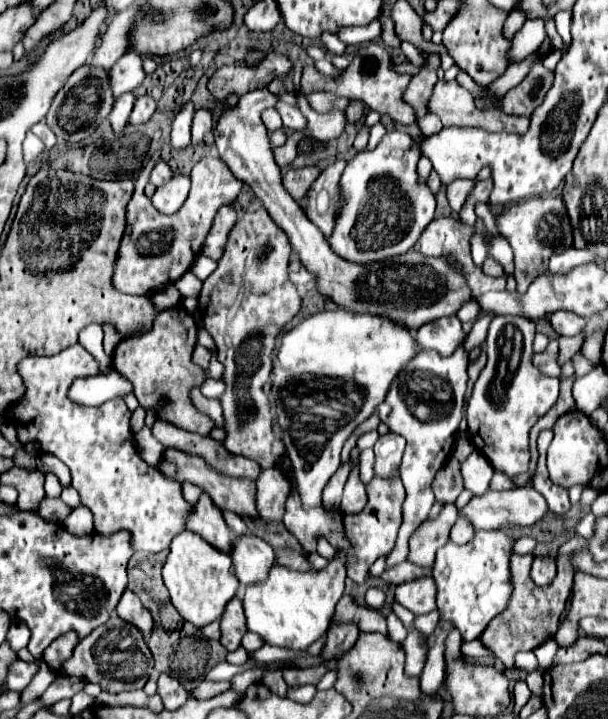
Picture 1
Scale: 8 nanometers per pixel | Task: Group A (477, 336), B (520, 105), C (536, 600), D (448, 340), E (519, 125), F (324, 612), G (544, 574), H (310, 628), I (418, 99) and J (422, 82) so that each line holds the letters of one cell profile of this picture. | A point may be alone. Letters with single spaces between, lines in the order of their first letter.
A
B
C
D
E
F H
G
I J

